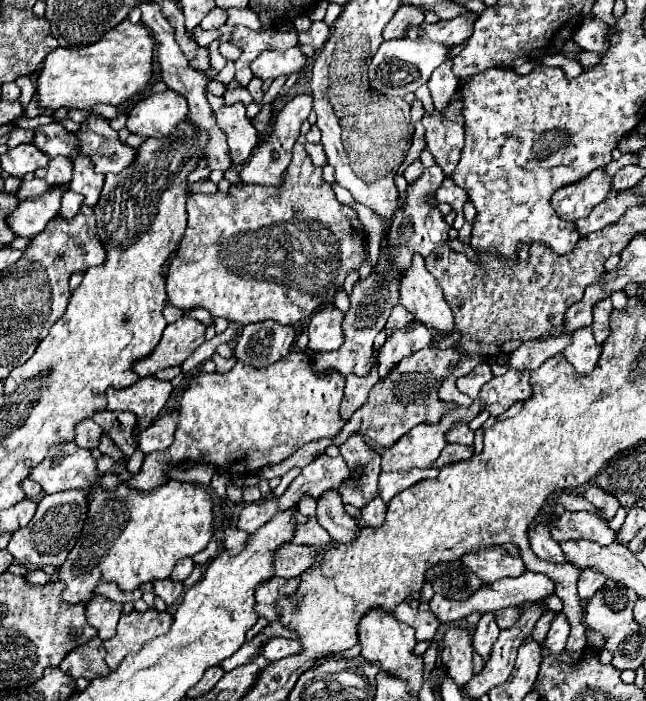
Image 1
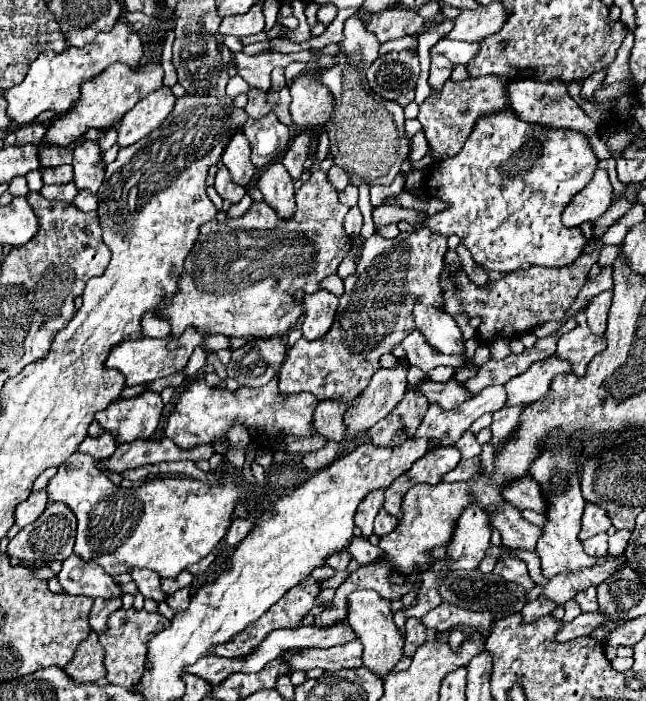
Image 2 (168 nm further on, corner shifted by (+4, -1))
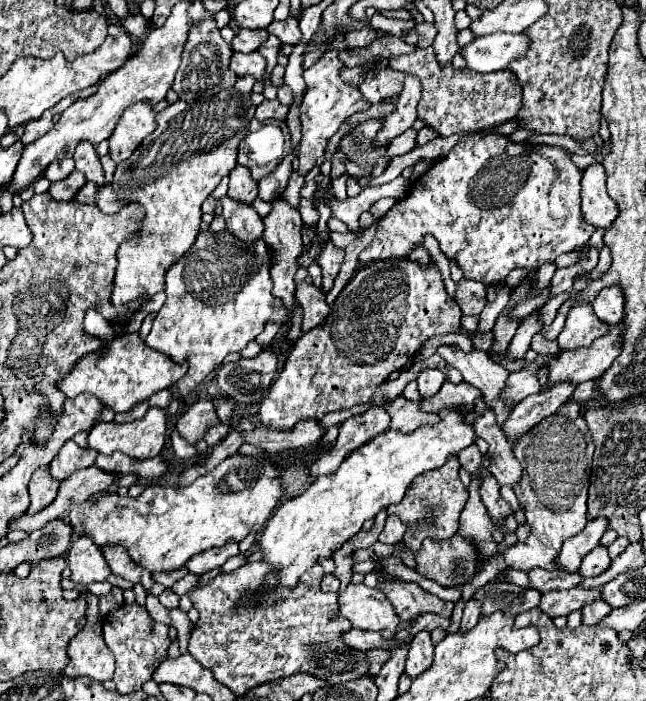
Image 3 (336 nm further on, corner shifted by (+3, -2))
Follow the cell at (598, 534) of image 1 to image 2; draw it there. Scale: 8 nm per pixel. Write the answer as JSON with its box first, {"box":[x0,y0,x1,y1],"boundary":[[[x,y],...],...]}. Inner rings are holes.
{"box":[582,532,608,556],"boundary":[[[604,532],[604,534],[596,534],[592,538],[586,538],[582,542],[582,546],[584,546],[586,554],[590,554],[590,556],[606,556],[608,554],[608,534]]]}

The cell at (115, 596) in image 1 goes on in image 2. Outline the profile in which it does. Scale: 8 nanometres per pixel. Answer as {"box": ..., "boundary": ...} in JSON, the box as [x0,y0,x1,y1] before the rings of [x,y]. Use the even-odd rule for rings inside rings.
{"box":[58,554,122,598],"boundary":[[[76,554],[62,562],[58,580],[68,594],[82,594],[90,598],[120,598],[122,588],[100,566],[80,560]]]}

